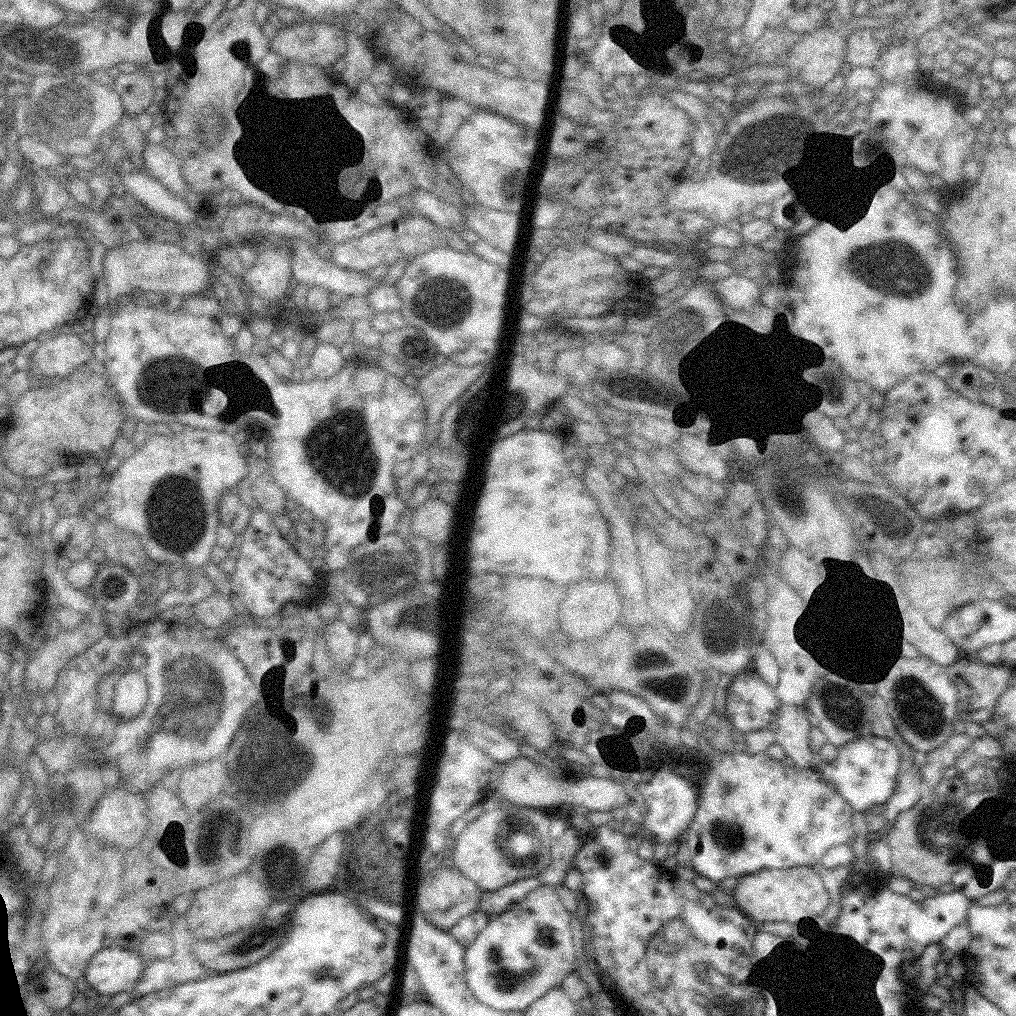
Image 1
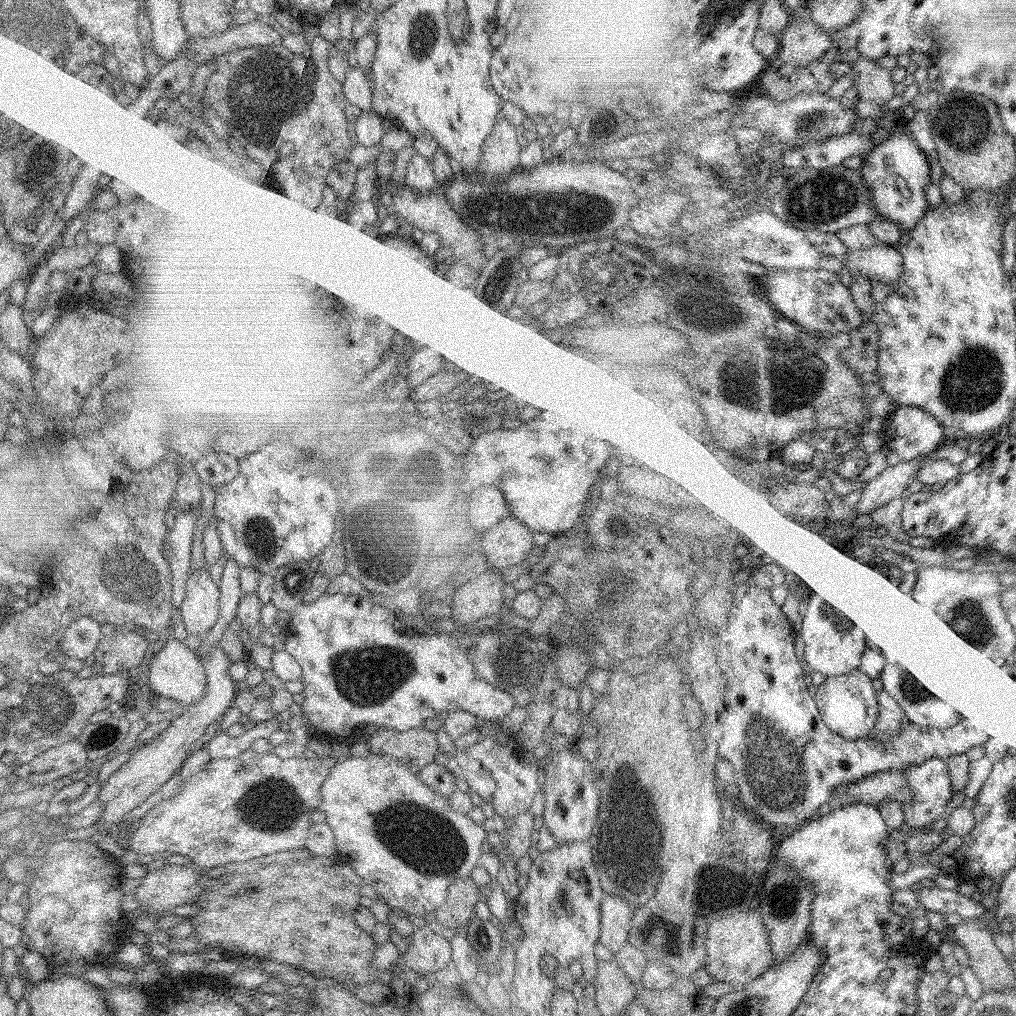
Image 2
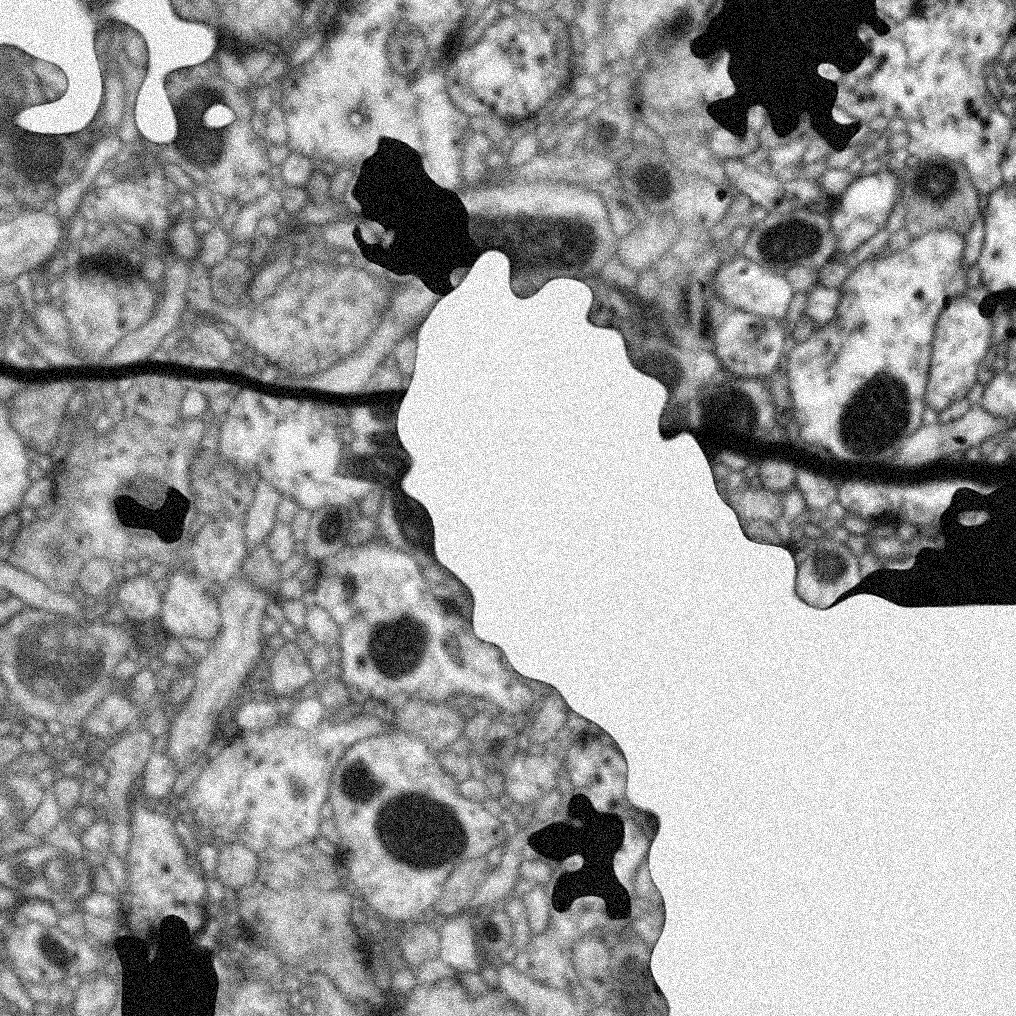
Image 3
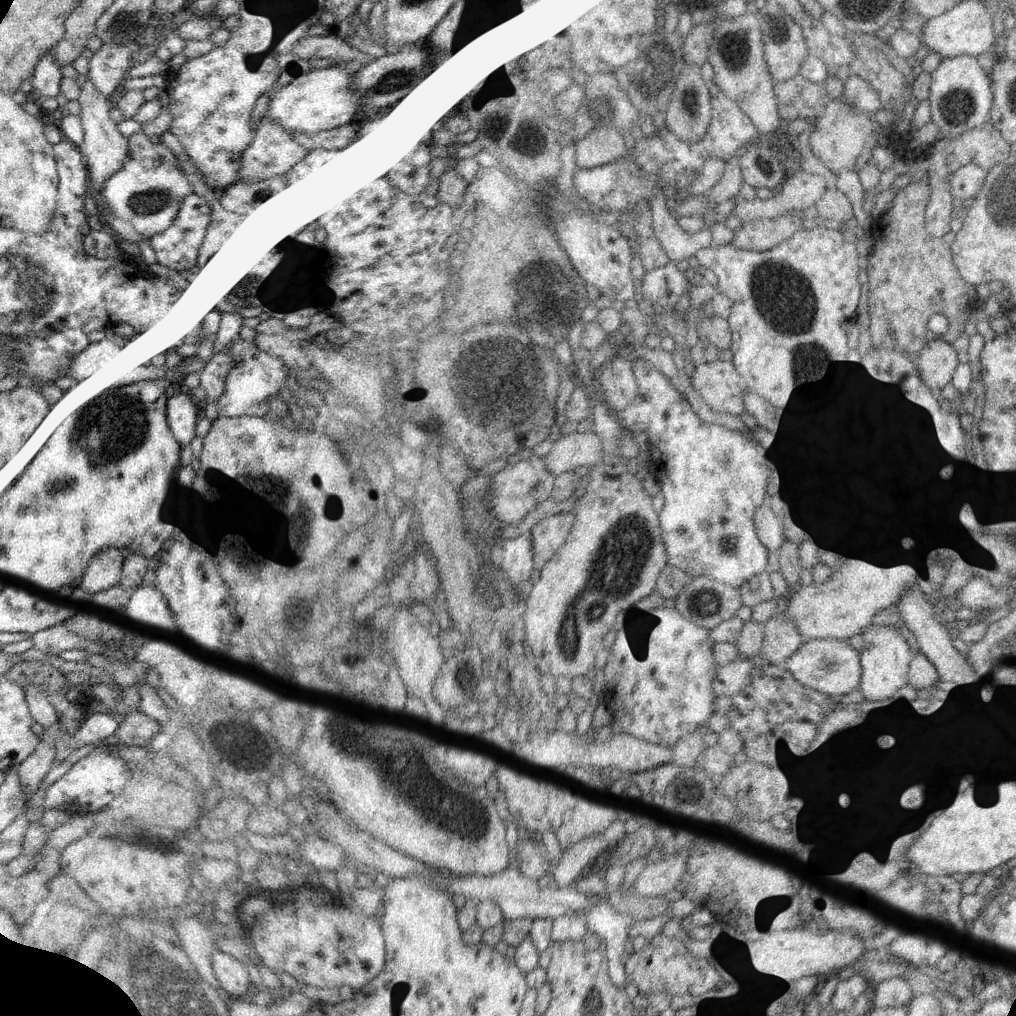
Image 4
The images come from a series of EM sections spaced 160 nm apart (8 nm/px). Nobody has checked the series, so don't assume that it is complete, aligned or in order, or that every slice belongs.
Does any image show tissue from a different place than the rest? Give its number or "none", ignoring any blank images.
none

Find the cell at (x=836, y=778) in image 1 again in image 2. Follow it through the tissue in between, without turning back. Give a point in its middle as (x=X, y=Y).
(x=895, y=176)

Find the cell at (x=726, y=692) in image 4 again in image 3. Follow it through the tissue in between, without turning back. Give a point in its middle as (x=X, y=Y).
(x=260, y=517)

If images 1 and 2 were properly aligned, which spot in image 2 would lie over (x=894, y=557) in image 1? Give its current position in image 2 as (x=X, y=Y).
(x=634, y=137)

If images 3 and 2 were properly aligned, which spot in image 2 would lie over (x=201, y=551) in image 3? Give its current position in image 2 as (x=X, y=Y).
(x=182, y=607)

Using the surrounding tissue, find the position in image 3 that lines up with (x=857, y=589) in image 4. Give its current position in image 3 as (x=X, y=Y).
(x=234, y=637)

